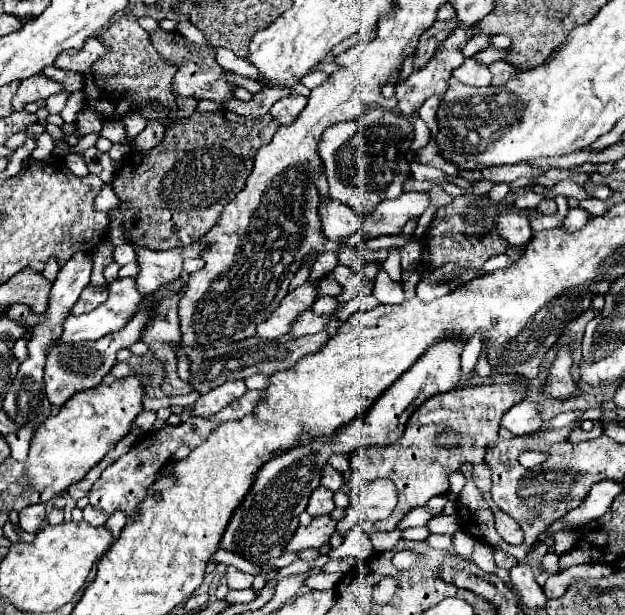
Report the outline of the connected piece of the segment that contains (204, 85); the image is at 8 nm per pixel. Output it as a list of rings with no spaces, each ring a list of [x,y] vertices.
[[[158,30],[158,32],[152,32],[150,36],[158,54],[162,54],[162,58],[166,58],[170,64],[178,66],[174,74],[174,86],[172,86],[174,94],[178,94],[180,98],[198,98],[198,100],[214,100],[214,102],[224,102],[232,98],[234,84],[226,82],[224,70],[218,66],[212,48],[200,48],[192,44],[176,30],[174,32]]]

